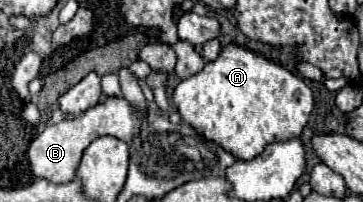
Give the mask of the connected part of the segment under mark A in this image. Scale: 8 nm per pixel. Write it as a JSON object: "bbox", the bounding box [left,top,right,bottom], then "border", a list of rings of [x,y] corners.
{"bbox":[173,44,313,160],"border":[[[229,44],[217,60],[185,80],[173,90],[173,104],[181,118],[205,140],[211,140],[233,154],[237,160],[253,160],[271,142],[297,138],[313,110],[313,92],[281,64]]]}

